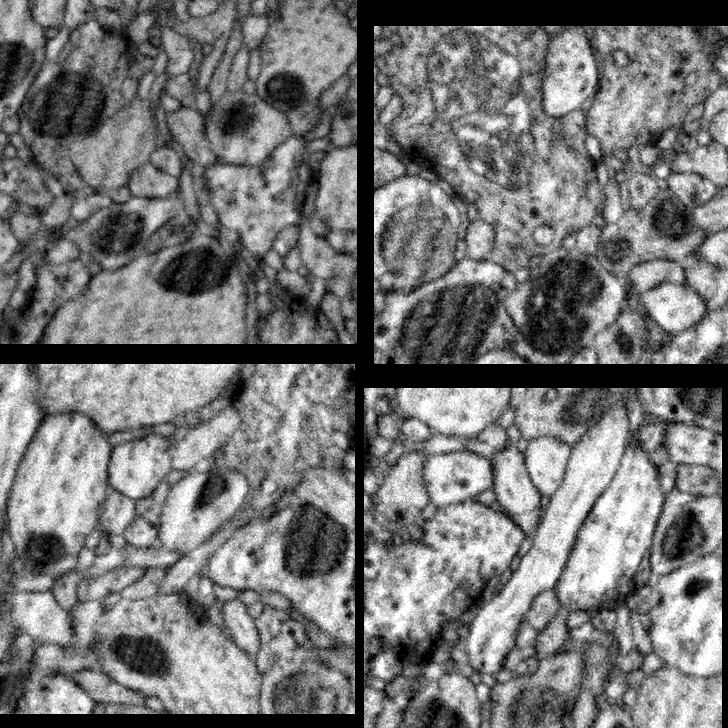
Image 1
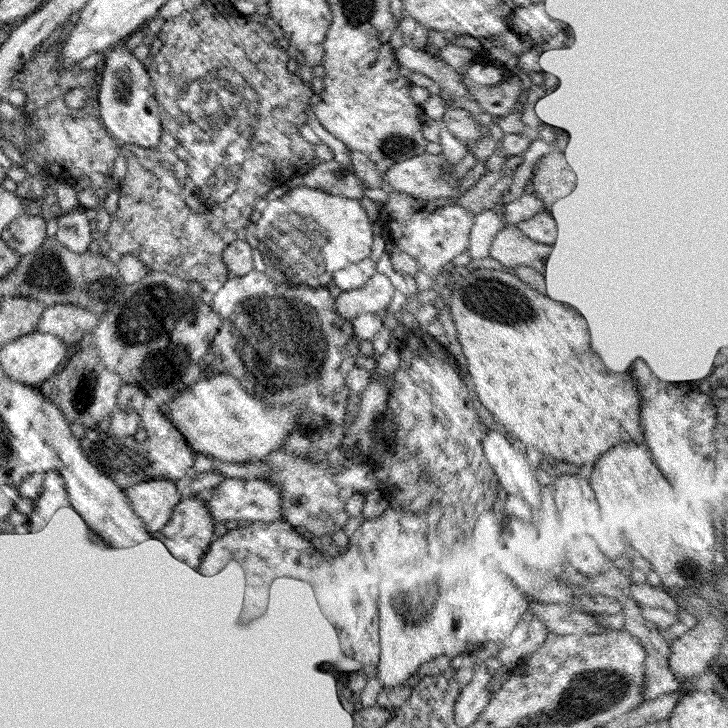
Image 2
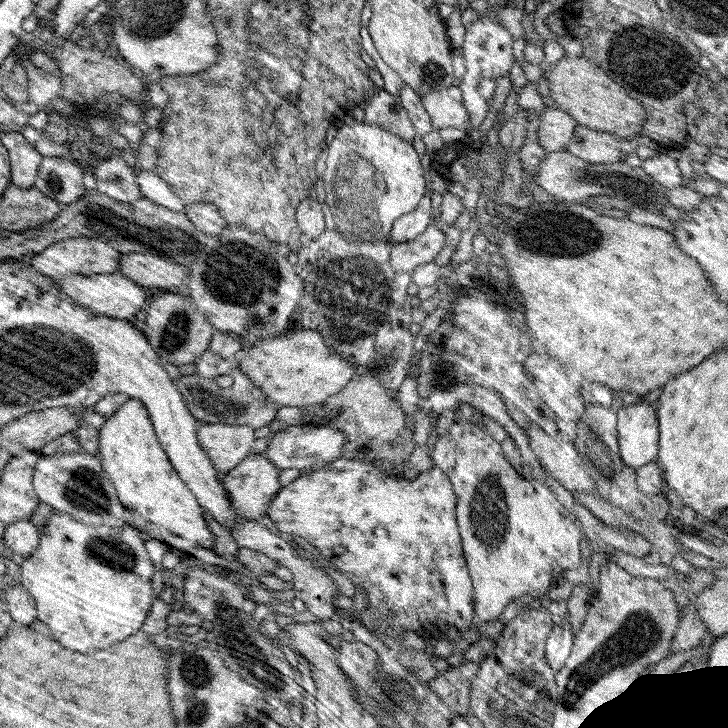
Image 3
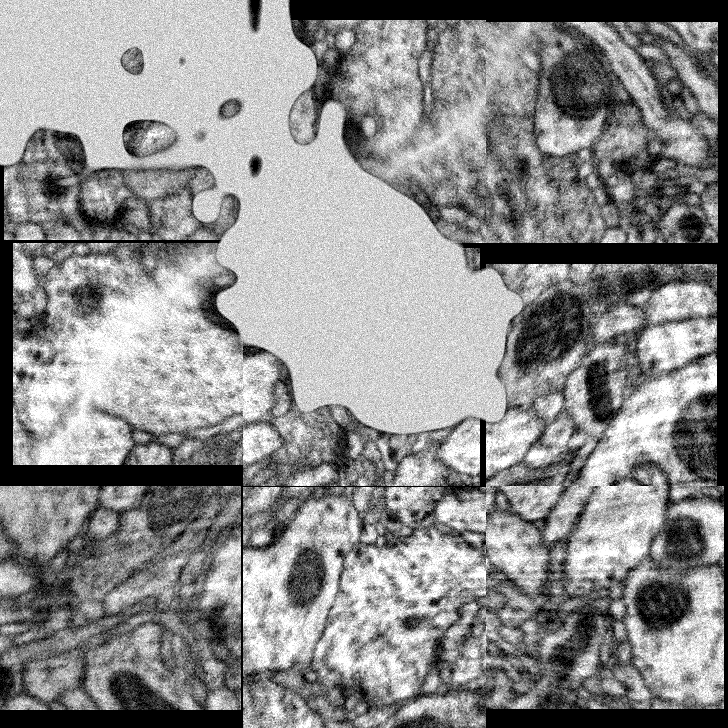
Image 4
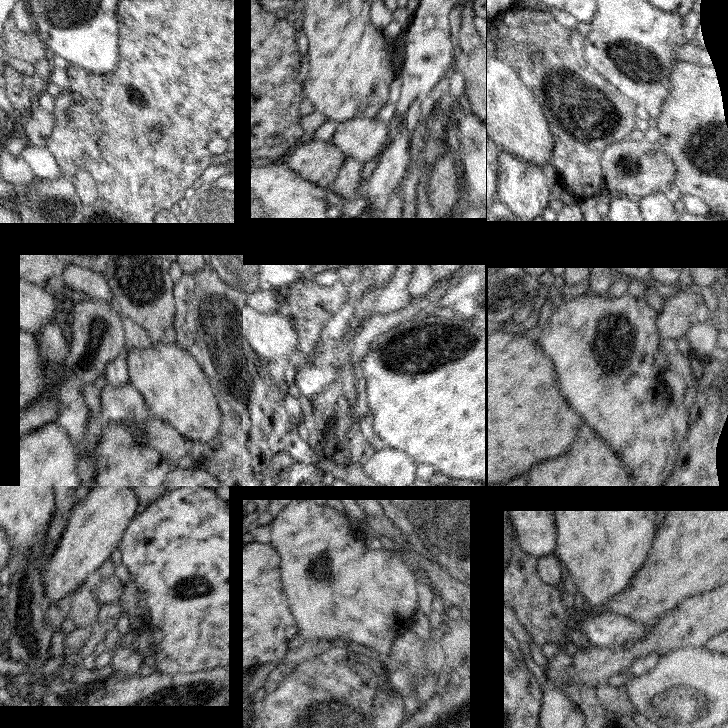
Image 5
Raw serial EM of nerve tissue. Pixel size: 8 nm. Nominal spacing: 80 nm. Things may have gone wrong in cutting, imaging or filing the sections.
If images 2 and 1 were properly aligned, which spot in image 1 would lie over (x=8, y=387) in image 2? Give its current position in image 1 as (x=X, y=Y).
(x=701, y=333)

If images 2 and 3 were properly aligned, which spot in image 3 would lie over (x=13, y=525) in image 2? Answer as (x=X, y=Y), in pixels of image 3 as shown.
(x=91, y=441)

